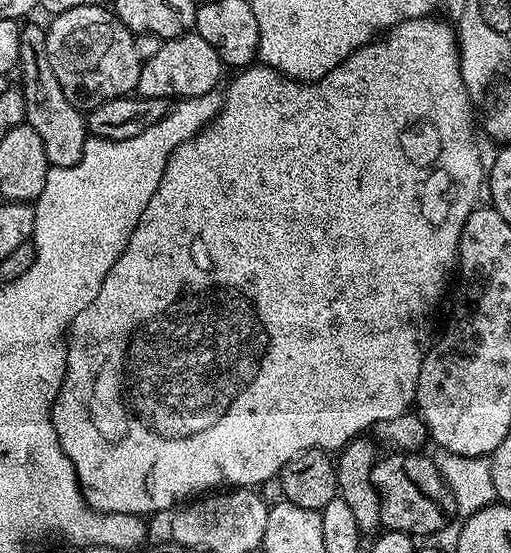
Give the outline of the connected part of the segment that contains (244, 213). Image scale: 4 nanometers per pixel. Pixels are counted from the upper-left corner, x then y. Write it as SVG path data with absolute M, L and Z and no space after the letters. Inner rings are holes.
M422 16L416 20L406 20L395 28L390 29L382 38L376 38L364 48L358 48L352 56L345 58L329 74L320 80L304 82L291 80L274 72L272 68L262 66L248 66L238 73L239 76L227 88L227 96L222 97L218 114L207 127L202 128L189 142L185 142L169 158L165 166L165 174L153 194L149 198L149 206L145 206L145 214L137 222L129 242L123 253L113 262L113 270L105 274L105 282L101 282L101 290L97 290L97 298L77 314L69 329L67 340L67 373L63 379L61 390L53 402L51 421L53 430L57 430L57 438L61 442L61 450L73 462L75 473L79 479L79 487L83 490L83 498L90 508L97 512L116 512L147 518L150 512L163 512L166 508L174 509L180 502L190 501L208 490L218 489L220 486L231 488L251 488L263 484L266 480L274 481L279 472L297 454L308 452L314 448L320 450L342 450L350 440L362 437L366 430L374 429L377 422L392 420L404 415L415 403L417 378L421 374L421 362L425 358L427 349L432 343L431 311L439 304L443 291L447 288L447 279L452 279L457 268L459 254L459 239L461 230L469 218L469 214L477 206L477 190L485 182L485 167L479 157L481 144L475 141L475 116L471 113L473 96L467 91L462 81L461 62L459 61L459 46L456 40L456 29L446 24L448 21L435 16Z

